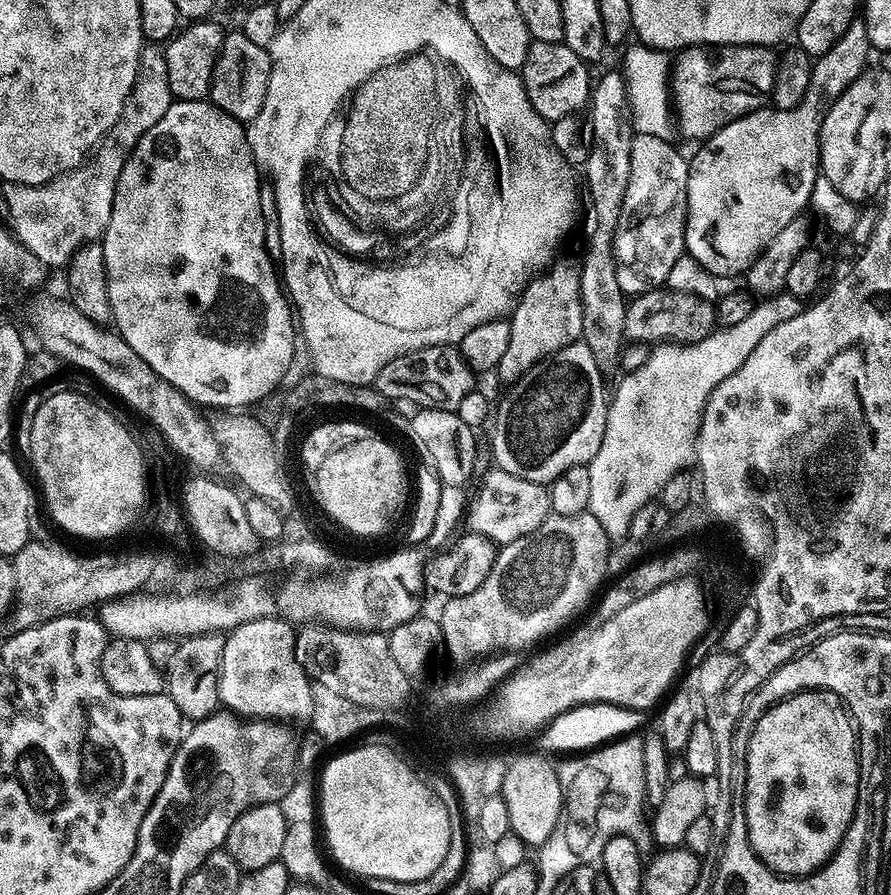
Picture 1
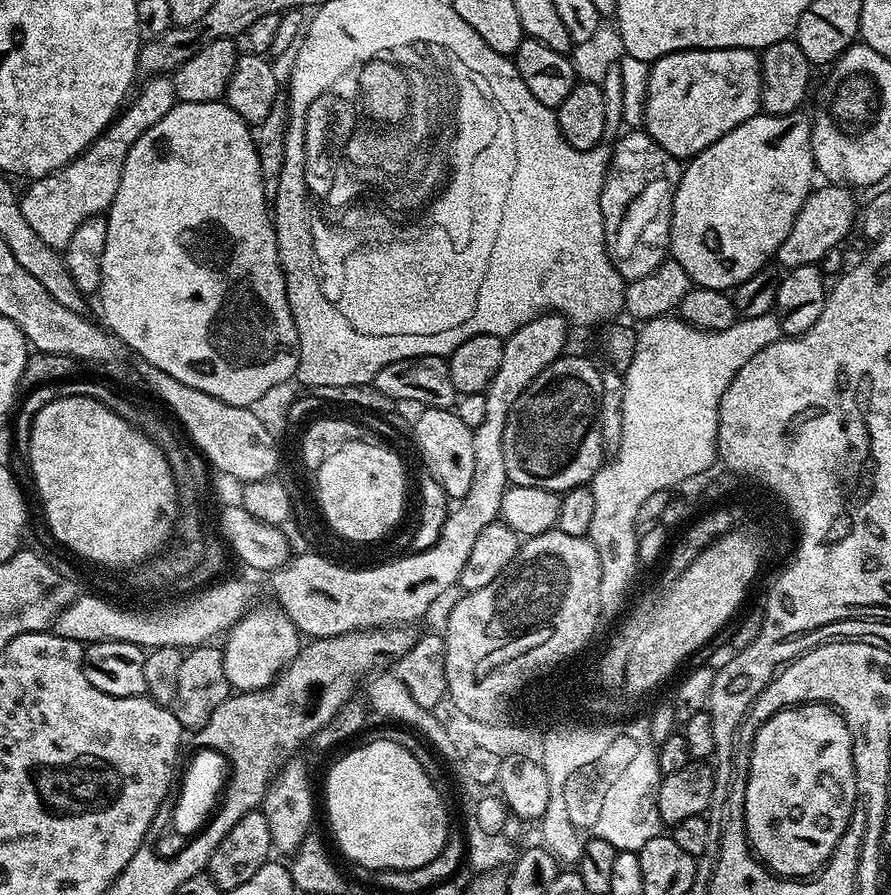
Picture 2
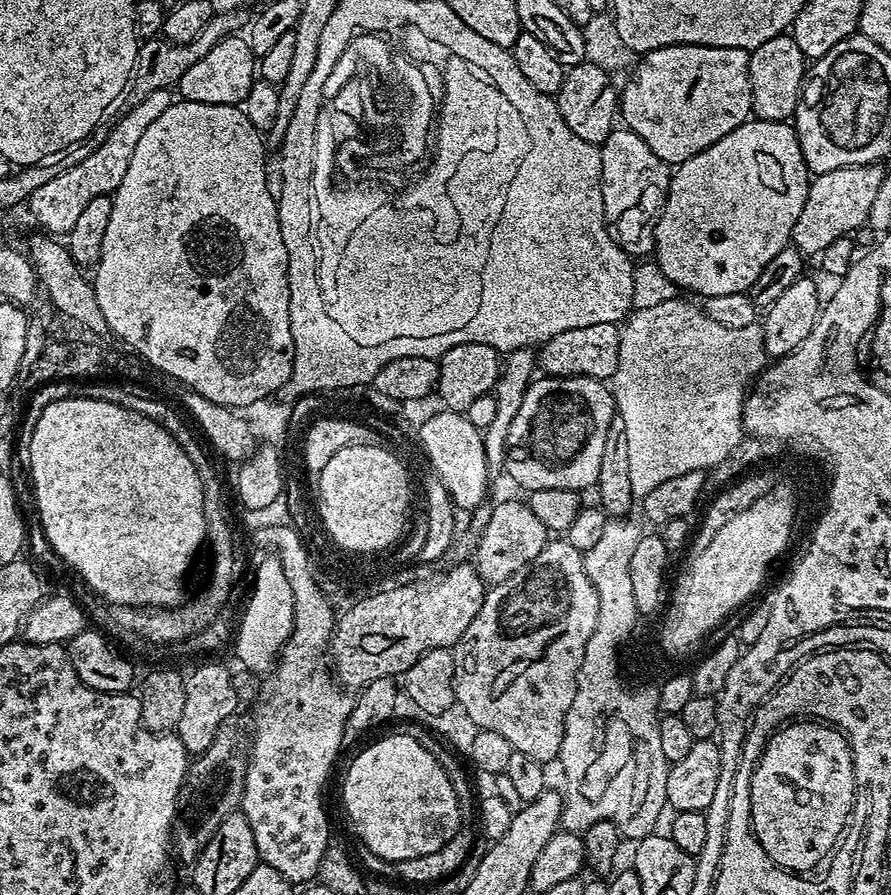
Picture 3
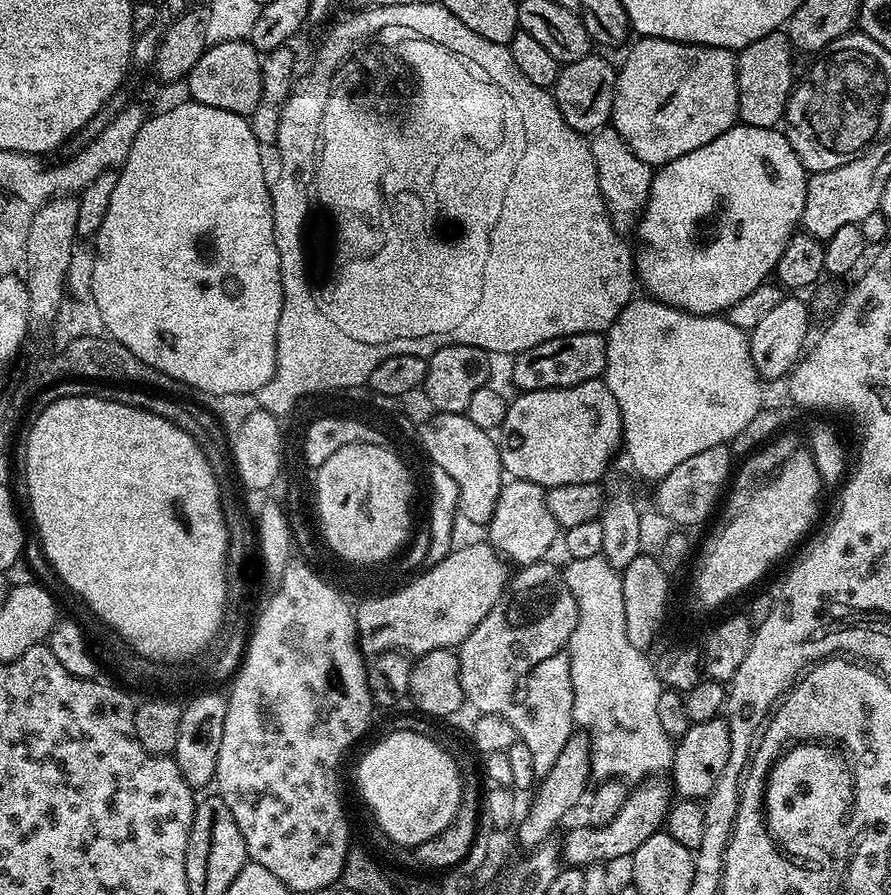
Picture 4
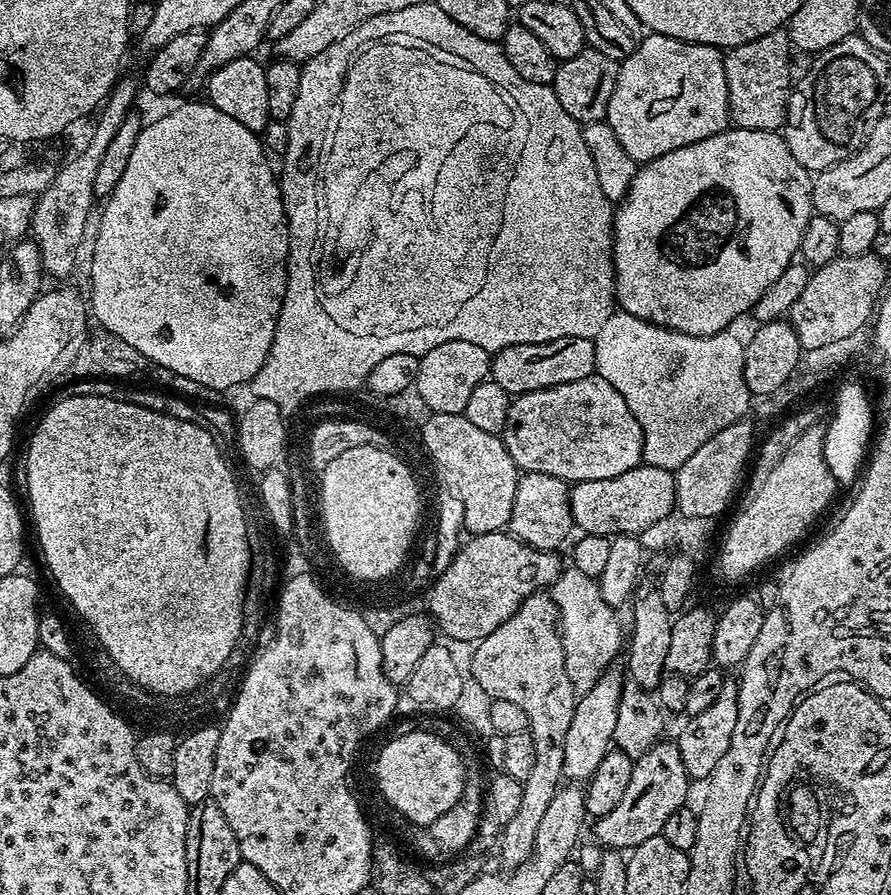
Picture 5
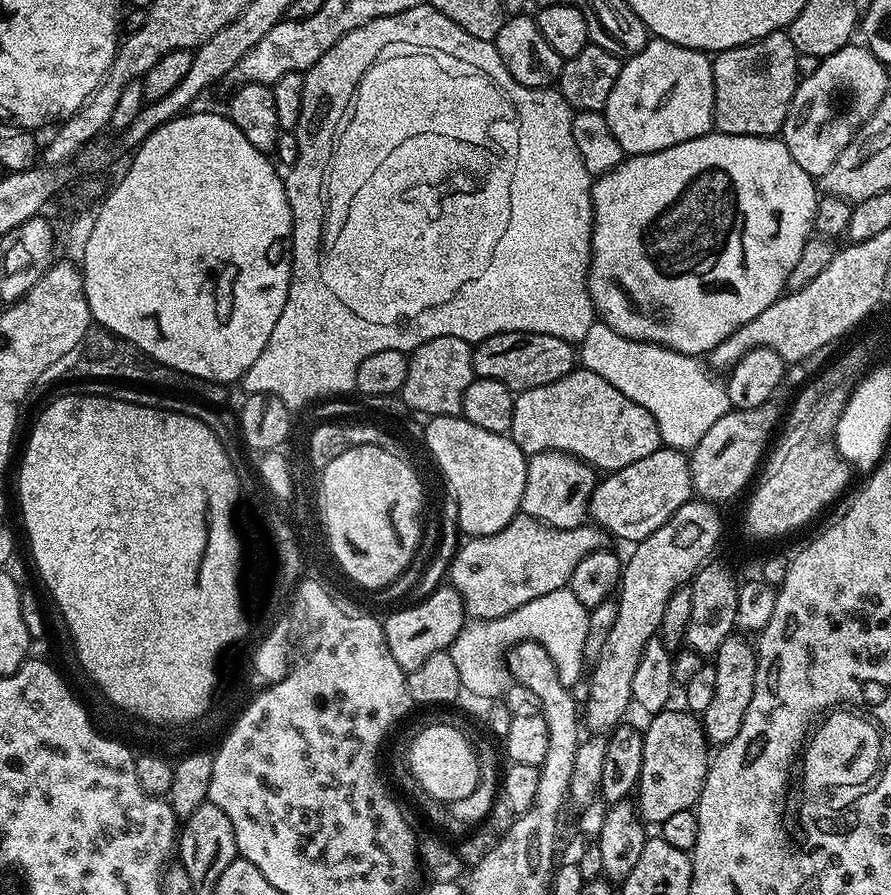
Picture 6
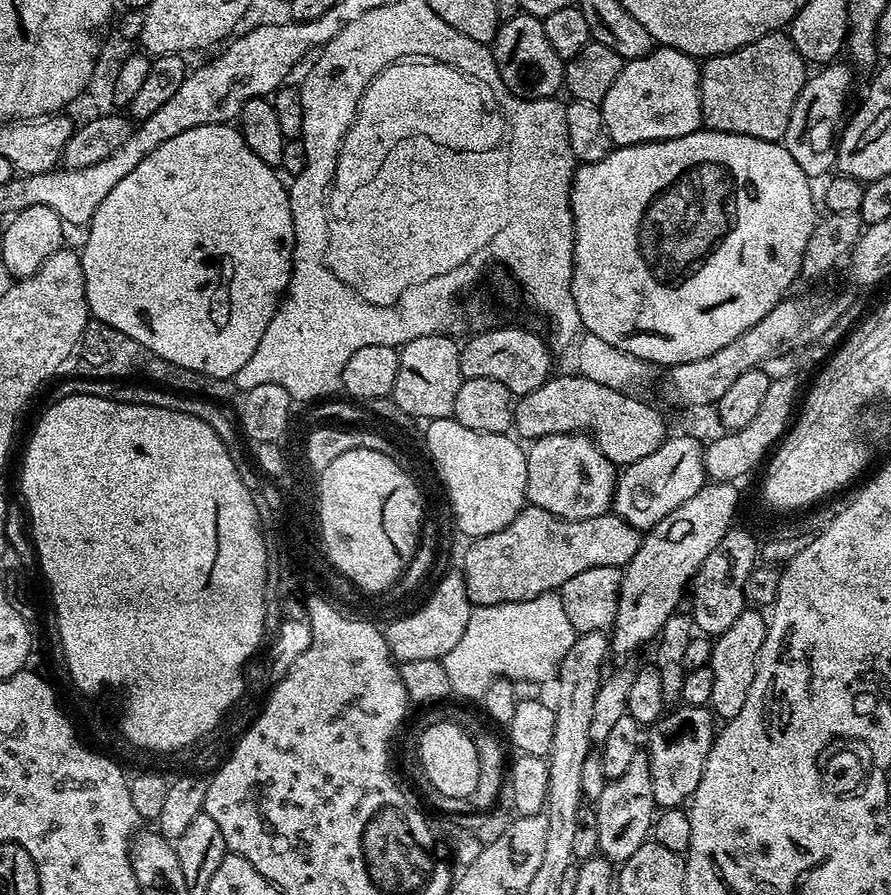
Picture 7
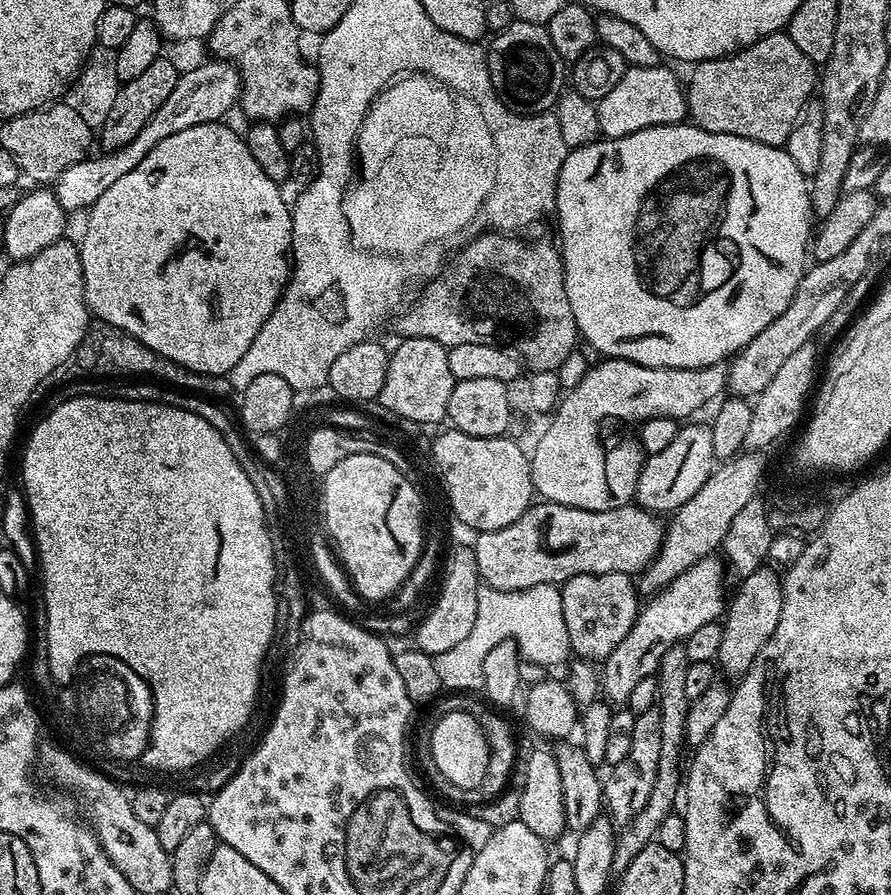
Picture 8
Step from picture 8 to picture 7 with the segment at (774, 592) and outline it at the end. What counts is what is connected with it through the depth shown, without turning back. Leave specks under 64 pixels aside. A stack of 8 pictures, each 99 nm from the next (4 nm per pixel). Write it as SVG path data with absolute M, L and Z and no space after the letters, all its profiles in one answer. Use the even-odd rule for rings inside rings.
M745 610L738 614L738 619L734 621L734 626L730 626L730 630L712 640L710 667L714 670L714 694L710 708L721 721L733 720L738 710L746 706L746 694L750 694L750 686L754 686L756 663L767 633L768 620L765 613L760 610Z

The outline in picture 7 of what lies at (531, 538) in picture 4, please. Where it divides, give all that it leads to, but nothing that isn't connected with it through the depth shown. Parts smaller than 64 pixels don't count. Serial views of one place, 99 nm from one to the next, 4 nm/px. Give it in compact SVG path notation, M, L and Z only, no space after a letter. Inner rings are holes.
M563 432L550 434L527 445L526 451L526 494L527 503L534 508L541 508L563 520L585 520L595 516L603 516L612 507L612 495L616 489L617 465L611 464L591 435L579 432Z

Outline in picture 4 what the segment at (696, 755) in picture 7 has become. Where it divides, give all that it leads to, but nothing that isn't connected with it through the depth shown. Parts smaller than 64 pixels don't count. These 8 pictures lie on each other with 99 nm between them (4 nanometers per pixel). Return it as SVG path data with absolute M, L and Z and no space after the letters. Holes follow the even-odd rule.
M662 776L647 777L637 783L628 794L622 809L610 822L602 825L582 824L568 831L561 839L561 857L569 867L588 867L591 864L611 864L620 858L630 858L637 848L663 827L668 809L672 805L672 788Z

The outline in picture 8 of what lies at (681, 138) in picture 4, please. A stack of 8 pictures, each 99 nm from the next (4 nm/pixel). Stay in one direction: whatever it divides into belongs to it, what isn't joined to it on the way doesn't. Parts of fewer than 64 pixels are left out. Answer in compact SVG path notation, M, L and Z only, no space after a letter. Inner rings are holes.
M663 63L645 68L629 67L622 79L606 98L596 104L596 117L601 137L613 140L650 126L679 124L688 116L688 97L685 85Z

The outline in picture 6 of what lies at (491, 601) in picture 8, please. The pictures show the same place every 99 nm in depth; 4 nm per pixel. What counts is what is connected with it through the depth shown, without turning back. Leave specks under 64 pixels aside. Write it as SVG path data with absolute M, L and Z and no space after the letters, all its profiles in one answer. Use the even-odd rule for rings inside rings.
M571 587L542 594L542 598L534 598L534 602L526 602L526 606L518 606L518 610L497 620L473 619L460 631L450 647L454 666L458 666L460 687L482 694L492 701L503 697L510 684L508 669L505 667L506 650L523 640L533 640L535 644L541 644L546 654L550 654L560 681L575 686L580 675L583 672L585 675L586 672L584 660L586 661L588 650L589 630L589 609L573 594Z

